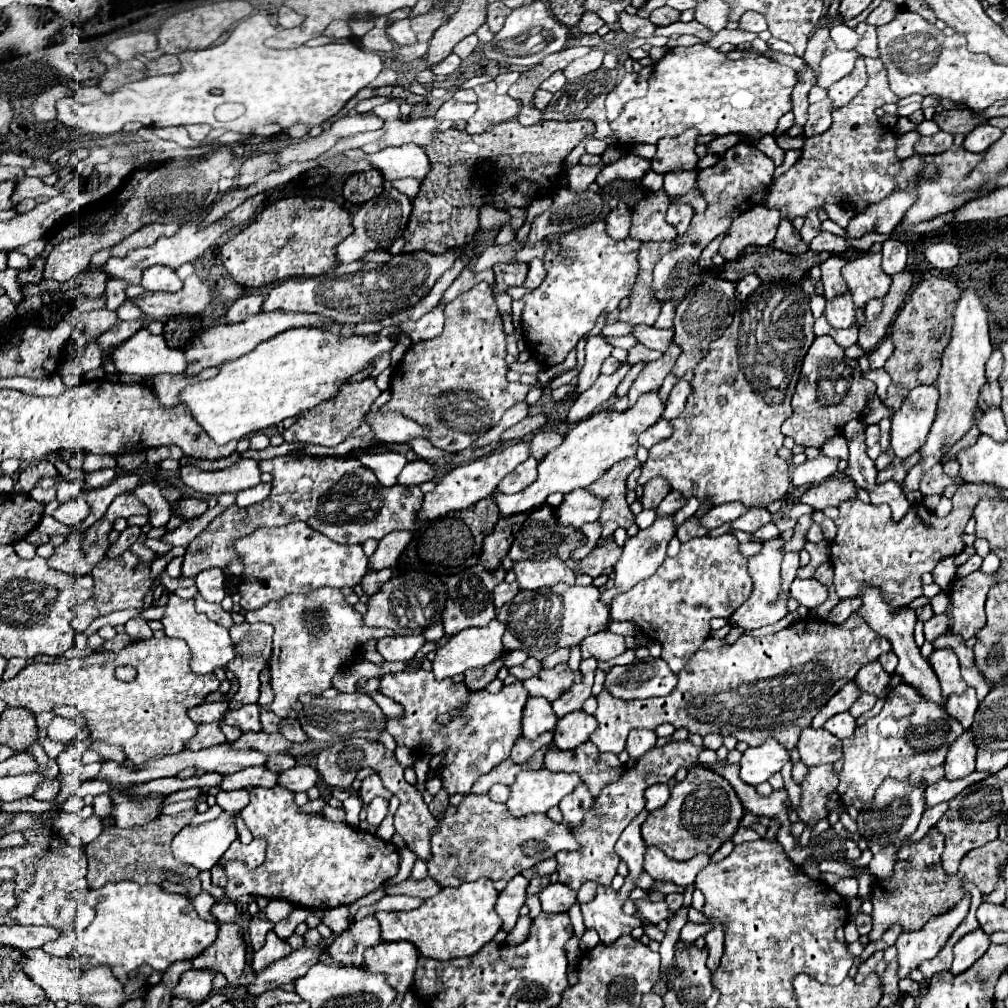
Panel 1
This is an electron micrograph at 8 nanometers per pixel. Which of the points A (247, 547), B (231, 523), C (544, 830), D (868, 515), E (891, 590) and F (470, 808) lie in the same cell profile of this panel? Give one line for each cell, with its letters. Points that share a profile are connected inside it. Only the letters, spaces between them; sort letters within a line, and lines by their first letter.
A
B
C F
D E

